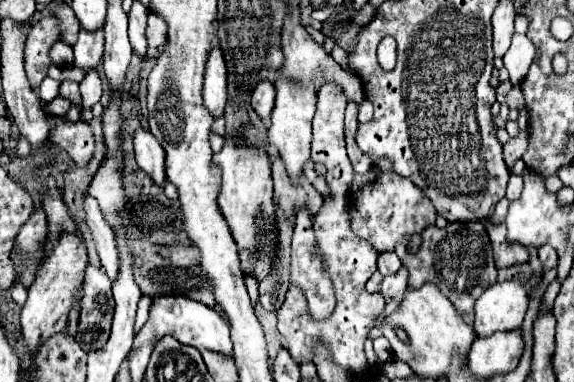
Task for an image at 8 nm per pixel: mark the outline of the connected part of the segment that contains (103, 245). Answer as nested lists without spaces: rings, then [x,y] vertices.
[[[84,194],[82,204],[84,204],[84,212],[86,212],[86,224],[92,232],[92,238],[96,242],[96,250],[102,260],[102,268],[104,268],[106,276],[110,278],[110,282],[114,284],[120,274],[120,254],[118,254],[118,246],[116,246],[116,238],[112,234],[112,228],[108,226],[106,218],[98,206],[98,200],[94,196]]]

